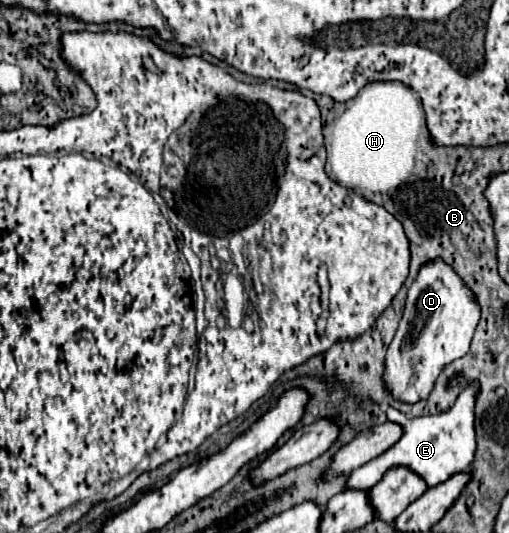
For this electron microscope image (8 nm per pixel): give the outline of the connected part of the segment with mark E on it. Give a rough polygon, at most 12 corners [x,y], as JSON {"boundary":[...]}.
{"boundary":[[477,383],[449,411],[409,419],[389,407],[401,439],[351,471],[343,489],[369,491],[409,467],[435,487],[469,471]]}

